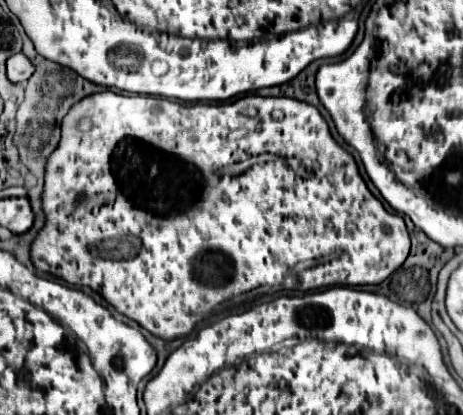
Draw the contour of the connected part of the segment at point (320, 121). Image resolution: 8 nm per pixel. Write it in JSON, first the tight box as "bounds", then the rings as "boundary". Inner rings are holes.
{"bounds":[30,91,410,341],"boundary":[[[112,91],[94,93],[80,99],[62,119],[62,135],[58,147],[52,151],[46,163],[44,173],[44,191],[42,191],[42,211],[46,215],[44,227],[38,231],[36,239],[30,245],[32,265],[38,271],[52,273],[66,283],[90,287],[100,293],[120,315],[136,321],[140,327],[150,331],[152,335],[172,341],[188,335],[196,323],[200,323],[216,305],[228,301],[230,297],[242,295],[256,287],[268,285],[274,291],[280,289],[296,289],[296,291],[312,291],[320,287],[332,285],[378,285],[392,271],[396,271],[408,257],[410,237],[400,215],[388,213],[382,203],[368,191],[364,179],[358,173],[358,165],[354,157],[344,151],[330,135],[326,119],[320,111],[304,101],[290,97],[260,97],[246,95],[232,103],[208,105],[194,103],[182,105],[176,101],[168,101],[162,97],[150,95],[118,95]],[[246,109],[256,109],[254,115],[246,115]],[[234,129],[248,129],[248,135],[240,141],[228,141],[228,133]],[[286,157],[296,157],[310,171],[306,179],[296,177],[286,165]]]}

